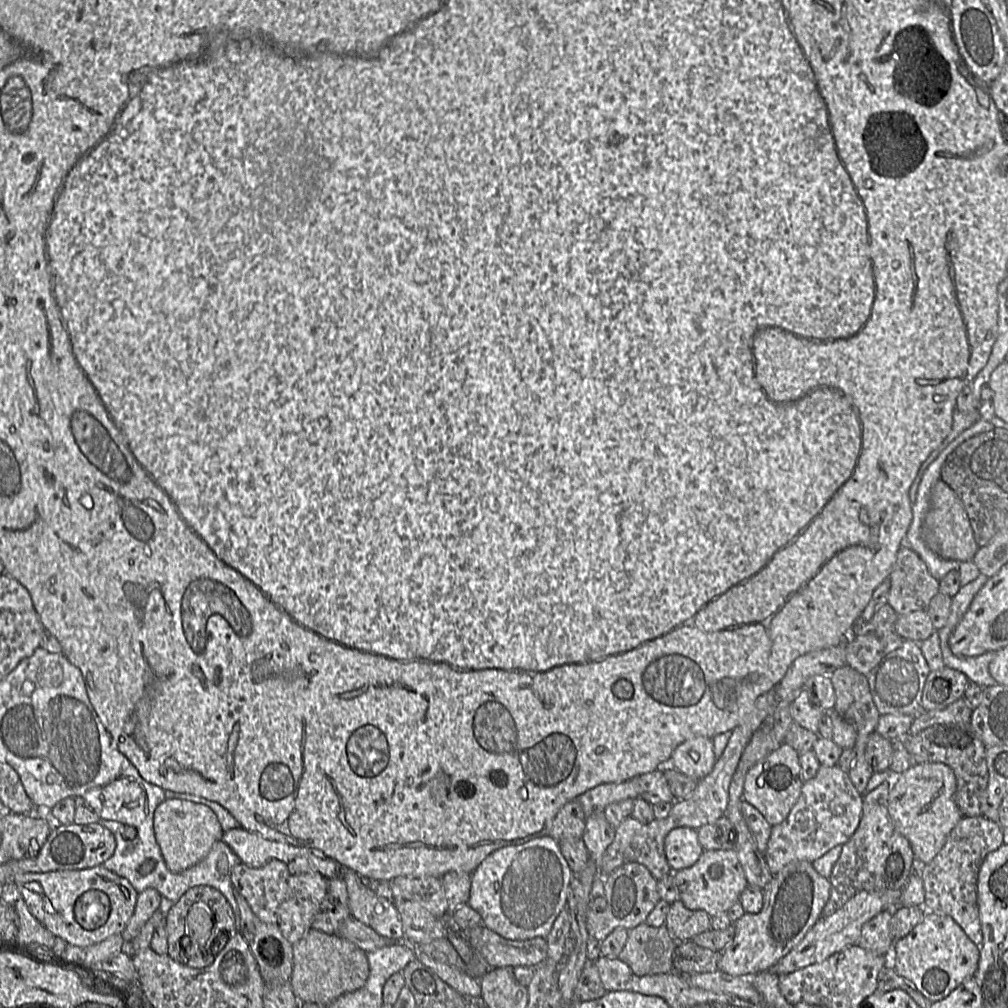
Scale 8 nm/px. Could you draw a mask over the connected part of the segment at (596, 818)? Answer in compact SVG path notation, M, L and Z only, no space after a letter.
M595 812L586 819L585 830L582 836L582 840L588 850L589 859L593 861L599 867L600 874L600 864L605 850L614 840L616 829L611 826L604 816L604 812Z

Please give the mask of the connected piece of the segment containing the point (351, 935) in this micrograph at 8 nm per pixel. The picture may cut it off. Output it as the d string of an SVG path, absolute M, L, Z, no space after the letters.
M351 915L341 924L337 935L352 942L365 953L378 950L390 943L371 927L356 920Z

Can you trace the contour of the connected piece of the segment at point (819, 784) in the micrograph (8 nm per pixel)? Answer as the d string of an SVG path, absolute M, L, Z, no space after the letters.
M820 765L816 776L804 782L787 818L772 827L764 852L771 873L777 874L793 861L813 862L835 846L845 844L859 826L862 807L863 795L856 790L848 773L837 765Z

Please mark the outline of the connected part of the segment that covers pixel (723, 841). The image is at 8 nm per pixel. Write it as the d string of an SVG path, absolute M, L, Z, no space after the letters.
M726 815L697 829L704 850L735 850L735 829Z

